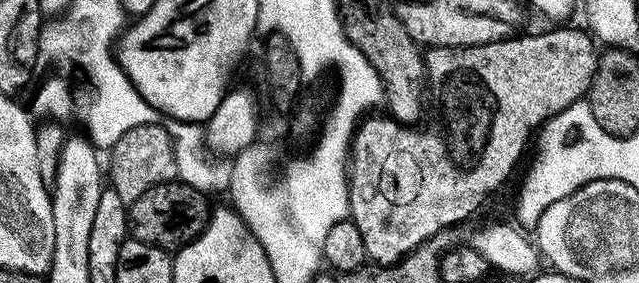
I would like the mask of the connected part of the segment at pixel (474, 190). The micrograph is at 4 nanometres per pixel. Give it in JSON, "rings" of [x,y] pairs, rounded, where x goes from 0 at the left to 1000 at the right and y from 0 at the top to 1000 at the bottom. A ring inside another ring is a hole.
{"rings":[[[883,85],[878,106],[851,106],[847,120],[820,120],[789,134],[782,148],[768,148],[753,163],[679,163],[662,180],[664,269],[667,279],[667,332],[682,371],[682,420],[678,431],[665,428],[664,459],[651,459],[645,438],[623,438],[612,410],[601,417],[582,417],[576,410],[559,442],[557,466],[551,481],[548,555],[545,565],[545,749],[548,777],[560,792],[560,820],[567,820],[567,862],[573,862],[576,912],[584,929],[596,940],[615,940],[646,883],[654,880],[662,855],[673,848],[685,820],[703,806],[714,806],[718,784],[726,784],[795,625],[801,597],[814,572],[820,544],[820,523],[826,495],[861,428],[873,396],[892,382],[892,367],[909,357],[919,336],[923,297],[933,265],[933,244],[939,223],[941,180],[933,177],[936,148],[919,102],[900,106],[898,95]]]}

